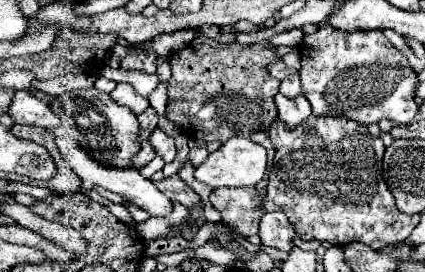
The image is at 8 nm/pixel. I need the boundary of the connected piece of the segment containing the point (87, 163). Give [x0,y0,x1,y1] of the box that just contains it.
[55,137,173,215]

